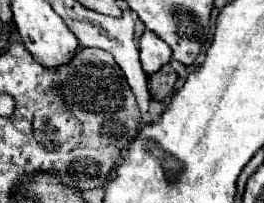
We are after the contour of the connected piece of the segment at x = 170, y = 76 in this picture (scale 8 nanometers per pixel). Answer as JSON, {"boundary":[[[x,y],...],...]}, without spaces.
{"boundary":[[[165,64],[159,72],[149,76],[149,94],[153,100],[167,100],[167,96],[171,92],[175,92],[175,82],[177,82],[177,74],[175,70]]]}

